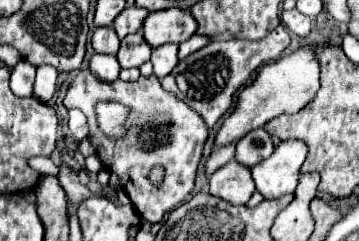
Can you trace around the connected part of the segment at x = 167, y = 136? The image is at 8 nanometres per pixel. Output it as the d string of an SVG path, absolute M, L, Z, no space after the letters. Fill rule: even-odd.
M84 68L70 84L64 106L78 108L86 114L90 126L90 142L94 144L98 158L102 160L106 170L118 176L120 186L130 196L132 204L144 220L158 224L166 212L178 208L192 192L194 174L202 156L204 142L208 138L208 128L198 112L194 112L188 104L182 104L182 100L178 100L172 92L164 92L160 80L154 74L150 78L140 76L136 82L122 82L118 78L108 84L98 80L88 68ZM98 102L120 102L130 110L124 122L124 138L114 140L100 130L94 110ZM154 166L164 168L164 178L158 184L150 180Z

